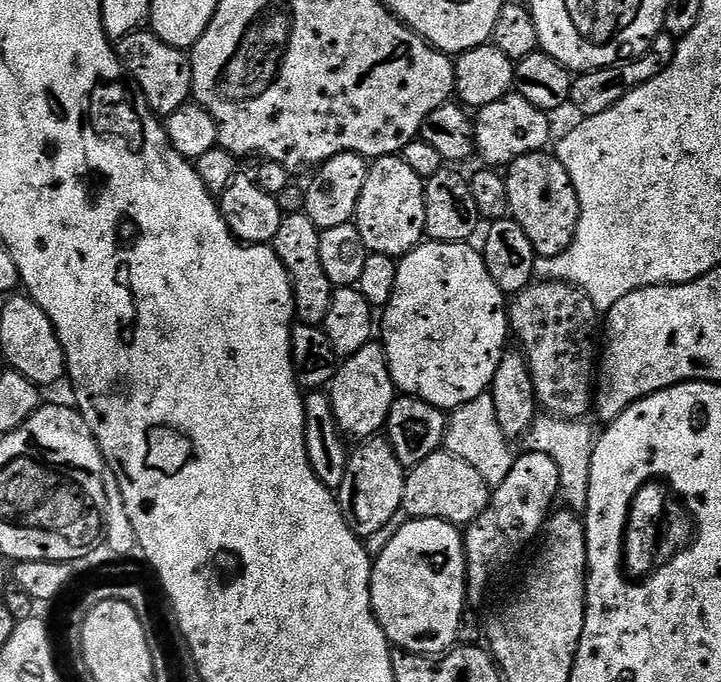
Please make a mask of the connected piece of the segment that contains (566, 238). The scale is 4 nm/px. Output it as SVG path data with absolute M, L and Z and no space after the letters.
M551 151L527 152L506 168L506 190L511 219L526 230L537 257L562 254L574 242L580 217L578 194L566 166Z

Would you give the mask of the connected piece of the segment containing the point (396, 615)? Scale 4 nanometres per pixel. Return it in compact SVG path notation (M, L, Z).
M408 518L405 521L405 524L385 542L384 549L380 552L380 557L377 555L372 565L372 581L370 582L372 612L376 616L378 626L382 626L389 645L405 652L417 652L419 656L439 657L457 643L456 635L459 634L460 623L464 620L464 603L469 603L470 600L468 594L468 556L464 553L464 537L457 525L438 518Z

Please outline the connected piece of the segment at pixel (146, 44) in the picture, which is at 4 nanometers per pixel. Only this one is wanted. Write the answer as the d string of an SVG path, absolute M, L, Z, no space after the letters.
M137 30L115 41L116 55L124 63L130 79L140 87L140 93L152 111L161 118L174 114L182 105L189 103L192 94L192 62L183 48L175 48L151 30Z

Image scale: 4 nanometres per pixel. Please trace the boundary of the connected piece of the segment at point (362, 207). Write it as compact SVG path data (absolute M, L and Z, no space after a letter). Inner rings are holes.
M399 155L377 156L369 163L366 186L362 186L362 198L358 198L354 217L369 253L399 258L421 244L426 236L425 183Z

